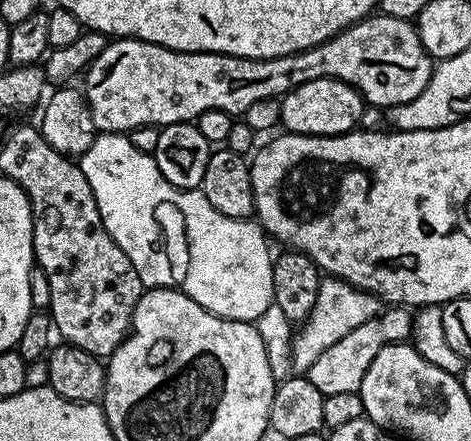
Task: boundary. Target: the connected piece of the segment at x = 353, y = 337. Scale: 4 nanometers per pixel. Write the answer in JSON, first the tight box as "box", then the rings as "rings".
{"box":[306,306,413,397],"rings":[[[392,306],[381,311],[372,320],[365,321],[359,328],[348,332],[347,336],[338,340],[327,352],[322,352],[317,357],[316,363],[306,371],[306,377],[320,389],[323,397],[333,393],[358,392],[362,386],[364,373],[380,349],[392,343],[406,342],[411,337],[413,317],[413,313],[404,306]]]}

